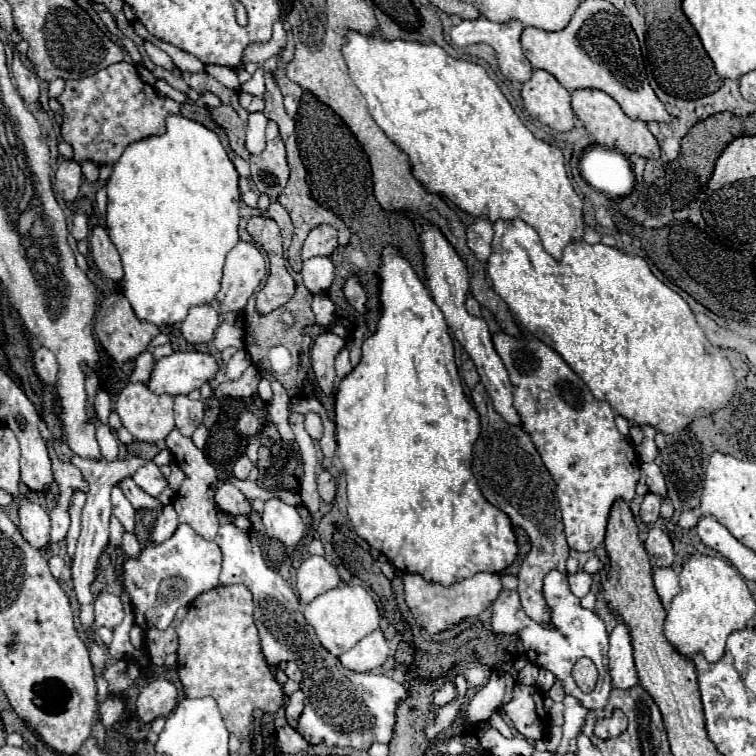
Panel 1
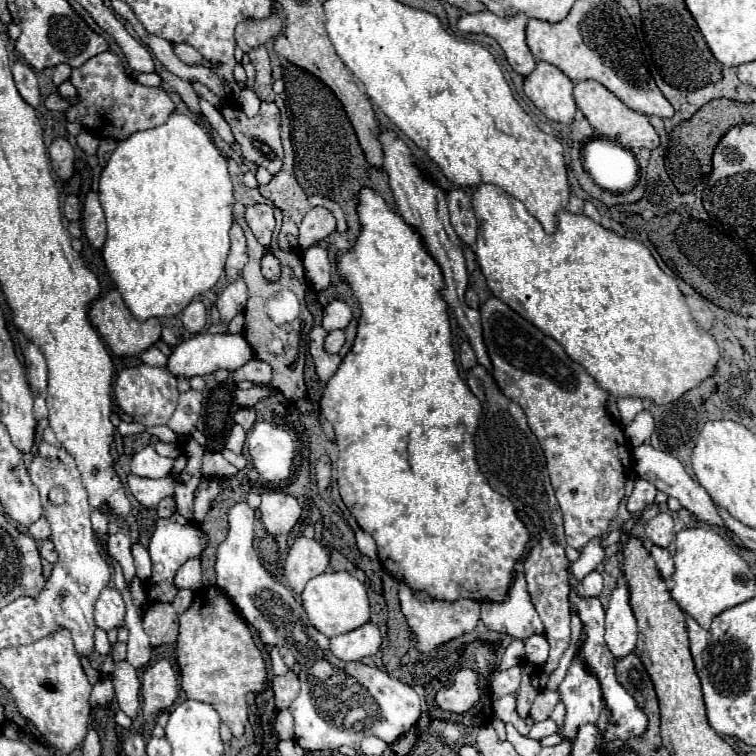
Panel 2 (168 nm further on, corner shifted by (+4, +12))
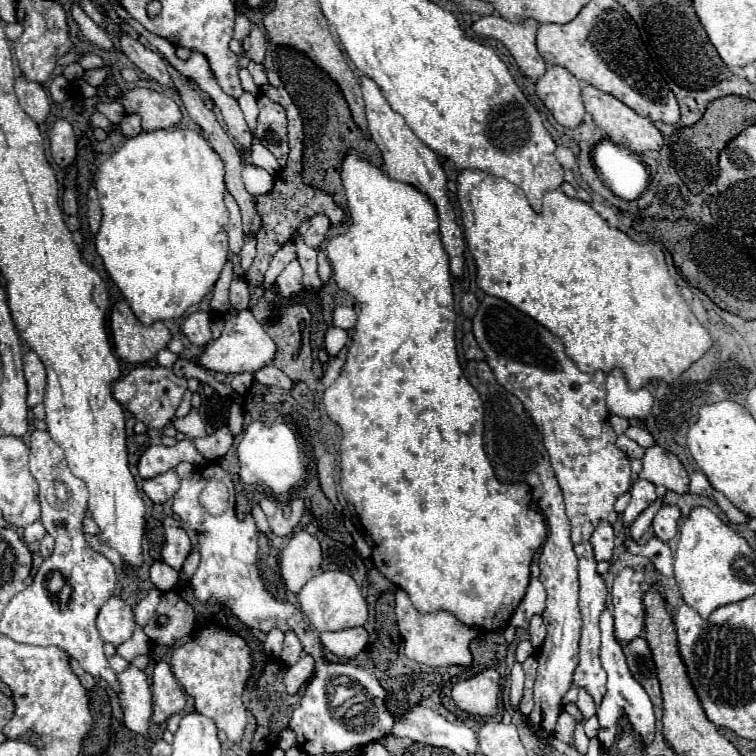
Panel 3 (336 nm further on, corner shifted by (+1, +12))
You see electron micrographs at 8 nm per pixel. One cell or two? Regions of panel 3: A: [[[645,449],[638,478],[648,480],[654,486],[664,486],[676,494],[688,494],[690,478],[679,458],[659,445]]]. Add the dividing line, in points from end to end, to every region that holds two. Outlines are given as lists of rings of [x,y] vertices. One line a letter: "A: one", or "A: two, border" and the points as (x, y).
A: one

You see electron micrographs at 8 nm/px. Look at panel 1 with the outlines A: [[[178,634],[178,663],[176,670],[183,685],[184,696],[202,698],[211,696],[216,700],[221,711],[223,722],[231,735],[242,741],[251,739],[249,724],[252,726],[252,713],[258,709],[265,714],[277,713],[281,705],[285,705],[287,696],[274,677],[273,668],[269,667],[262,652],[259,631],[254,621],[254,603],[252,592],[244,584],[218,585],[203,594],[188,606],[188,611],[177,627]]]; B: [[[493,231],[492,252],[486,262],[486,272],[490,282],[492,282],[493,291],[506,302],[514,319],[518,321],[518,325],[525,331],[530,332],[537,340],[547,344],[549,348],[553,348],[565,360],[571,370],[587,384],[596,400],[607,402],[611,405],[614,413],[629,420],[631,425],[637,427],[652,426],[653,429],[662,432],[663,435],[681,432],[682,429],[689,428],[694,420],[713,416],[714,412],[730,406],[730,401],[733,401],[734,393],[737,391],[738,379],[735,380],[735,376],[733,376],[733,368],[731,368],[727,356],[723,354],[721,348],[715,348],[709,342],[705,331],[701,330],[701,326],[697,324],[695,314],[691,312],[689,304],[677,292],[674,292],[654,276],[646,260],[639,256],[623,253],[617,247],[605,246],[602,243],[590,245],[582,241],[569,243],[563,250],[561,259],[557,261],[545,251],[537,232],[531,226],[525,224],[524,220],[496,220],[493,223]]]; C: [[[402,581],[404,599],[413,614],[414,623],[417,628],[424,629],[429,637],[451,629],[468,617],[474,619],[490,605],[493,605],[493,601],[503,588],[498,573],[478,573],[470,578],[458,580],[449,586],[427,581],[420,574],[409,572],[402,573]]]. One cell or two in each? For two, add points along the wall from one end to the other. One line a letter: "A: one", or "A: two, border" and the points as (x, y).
A: one
B: one
C: one

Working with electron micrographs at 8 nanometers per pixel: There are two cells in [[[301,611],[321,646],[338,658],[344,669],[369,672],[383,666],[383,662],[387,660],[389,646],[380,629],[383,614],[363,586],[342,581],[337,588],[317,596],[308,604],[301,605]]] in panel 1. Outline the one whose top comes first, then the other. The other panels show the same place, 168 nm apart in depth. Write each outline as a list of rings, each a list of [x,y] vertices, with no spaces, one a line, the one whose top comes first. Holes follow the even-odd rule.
[[[340,582],[337,588],[301,605],[305,620],[313,628],[321,646],[336,658],[353,648],[359,640],[380,629],[383,614],[366,589],[358,584]]]
[[[378,629],[359,640],[338,660],[344,669],[362,673],[383,666],[387,656],[389,656],[389,646],[387,646],[383,631]]]

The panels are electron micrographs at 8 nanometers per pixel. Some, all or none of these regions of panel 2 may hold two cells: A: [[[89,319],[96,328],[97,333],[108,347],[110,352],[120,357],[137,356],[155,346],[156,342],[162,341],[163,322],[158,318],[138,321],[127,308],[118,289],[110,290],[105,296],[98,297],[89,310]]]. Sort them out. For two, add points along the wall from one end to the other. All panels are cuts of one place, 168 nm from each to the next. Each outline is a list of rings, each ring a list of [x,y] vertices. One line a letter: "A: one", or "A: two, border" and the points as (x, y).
A: one

